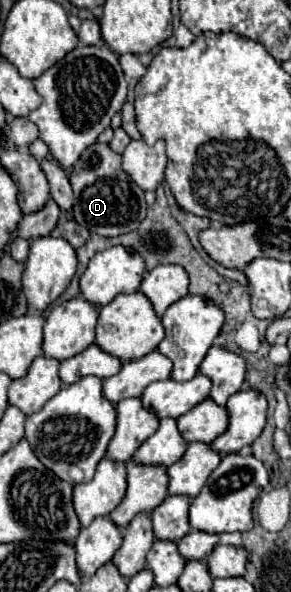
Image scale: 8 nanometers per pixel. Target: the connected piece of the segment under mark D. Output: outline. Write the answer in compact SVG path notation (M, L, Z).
M91 144L91 148L87 148L79 158L77 166L73 166L69 180L75 192L71 214L89 232L99 236L119 236L141 224L147 210L143 190L137 184L131 184L127 172L121 170L121 154L111 150L109 144Z

